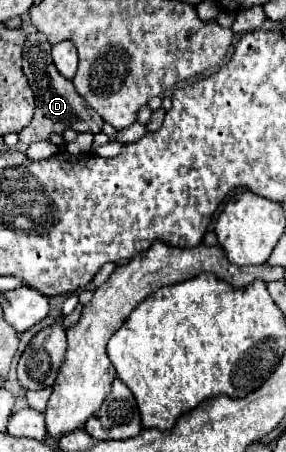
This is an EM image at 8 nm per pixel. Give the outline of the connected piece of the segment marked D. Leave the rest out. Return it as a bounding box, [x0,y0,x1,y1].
[19,33,103,145]

